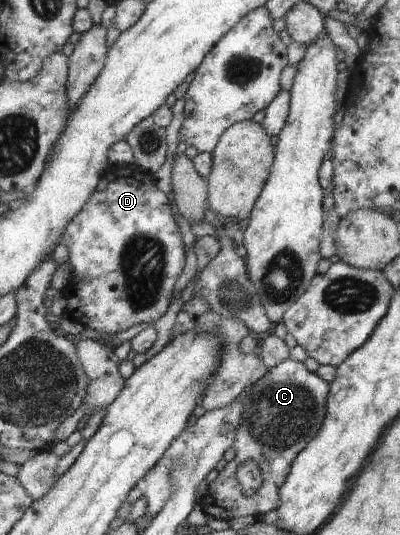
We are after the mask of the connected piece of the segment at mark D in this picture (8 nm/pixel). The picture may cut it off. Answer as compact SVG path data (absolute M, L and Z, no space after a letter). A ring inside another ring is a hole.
M134 163L111 166L105 171L96 192L83 211L68 224L61 239L61 244L70 250L72 267L72 280L62 292L67 303L64 315L69 320L82 322L101 333L116 334L138 324L152 324L168 312L176 282L186 268L184 236L168 200L167 194L156 187L153 172Z

